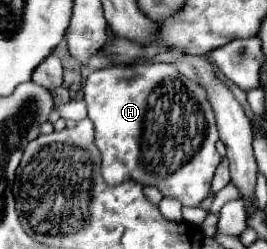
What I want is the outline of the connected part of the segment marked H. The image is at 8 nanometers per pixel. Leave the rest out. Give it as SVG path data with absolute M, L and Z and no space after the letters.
M133 63L133 65L111 65L111 67L105 67L105 69L99 69L99 71L93 71L85 85L83 85L83 99L87 103L87 117L93 121L95 125L95 145L97 149L101 151L101 157L103 157L103 165L101 165L101 173L103 173L103 179L109 183L109 185L119 185L123 183L123 179L127 181L137 181L141 185L151 185L151 187L157 187L161 191L163 197L173 197L173 199L179 199L185 207L199 207L199 203L203 199L209 197L211 193L211 181L213 181L213 175L215 175L215 169L217 165L221 163L221 155L217 153L215 149L215 143L219 139L219 133L217 133L217 125L215 125L215 115L211 111L211 105L207 103L207 97L205 97L205 89L199 87L199 83L183 77L171 63Z

